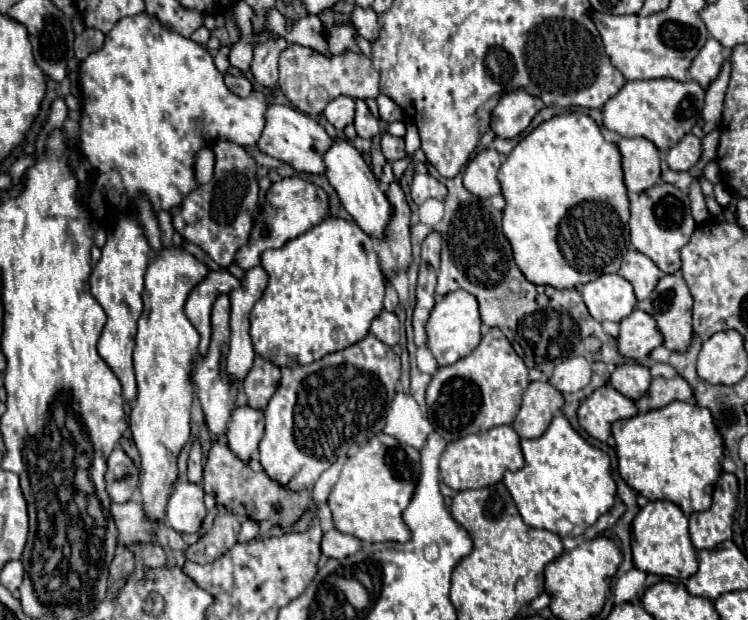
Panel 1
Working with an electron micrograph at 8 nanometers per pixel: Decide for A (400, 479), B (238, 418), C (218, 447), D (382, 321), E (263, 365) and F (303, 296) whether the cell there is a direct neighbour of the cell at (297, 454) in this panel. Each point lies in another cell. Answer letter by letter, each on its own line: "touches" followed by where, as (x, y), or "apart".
A: touches (370, 439)
B: touches (263, 430)
C: touches (276, 479)
D: touches (381, 340)
E: touches (275, 390)
F: touches (325, 355)

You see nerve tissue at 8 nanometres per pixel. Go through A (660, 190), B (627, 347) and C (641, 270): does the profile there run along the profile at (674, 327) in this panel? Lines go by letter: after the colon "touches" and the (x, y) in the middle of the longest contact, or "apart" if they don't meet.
A: touches (671, 273)
B: touches (655, 322)
C: touches (652, 291)

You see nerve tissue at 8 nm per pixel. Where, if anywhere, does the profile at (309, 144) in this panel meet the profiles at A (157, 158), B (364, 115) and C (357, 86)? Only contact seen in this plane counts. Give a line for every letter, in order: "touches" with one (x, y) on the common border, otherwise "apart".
A: touches (264, 123)
B: apart
C: touches (299, 110)

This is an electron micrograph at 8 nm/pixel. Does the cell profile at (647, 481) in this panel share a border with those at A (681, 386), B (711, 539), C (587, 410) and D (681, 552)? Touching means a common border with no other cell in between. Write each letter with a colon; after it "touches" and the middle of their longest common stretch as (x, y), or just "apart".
A: touches (666, 405)
B: touches (711, 502)
C: touches (621, 419)
D: touches (673, 503)

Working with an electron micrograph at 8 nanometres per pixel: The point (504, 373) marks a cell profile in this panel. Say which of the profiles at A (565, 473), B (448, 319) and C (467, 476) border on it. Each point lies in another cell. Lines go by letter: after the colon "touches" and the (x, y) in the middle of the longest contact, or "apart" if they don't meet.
A: apart
B: touches (466, 355)
C: touches (480, 431)

